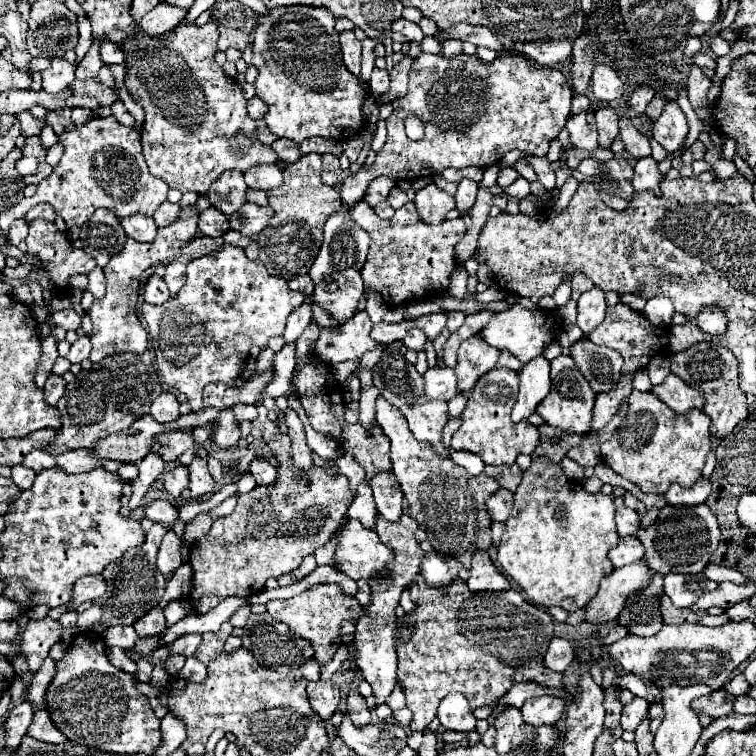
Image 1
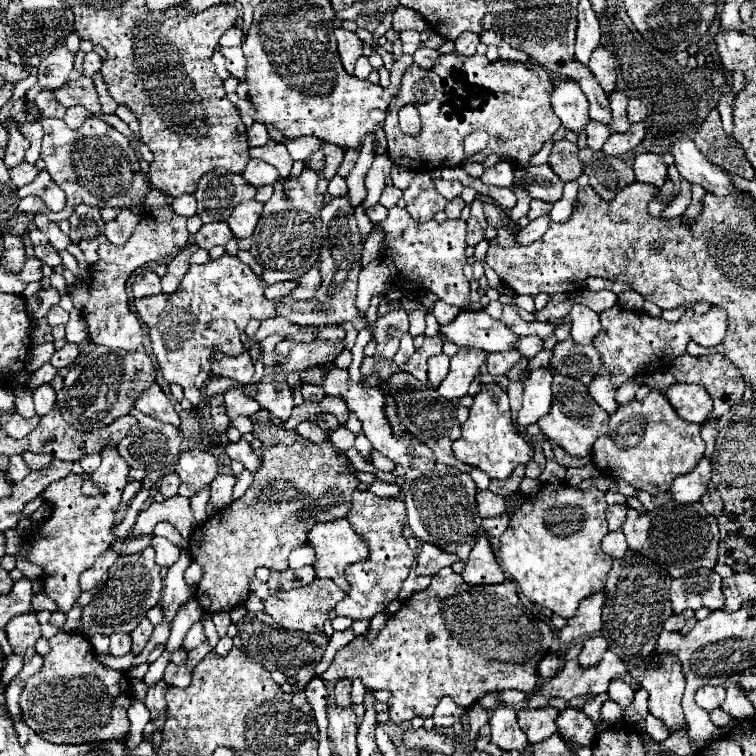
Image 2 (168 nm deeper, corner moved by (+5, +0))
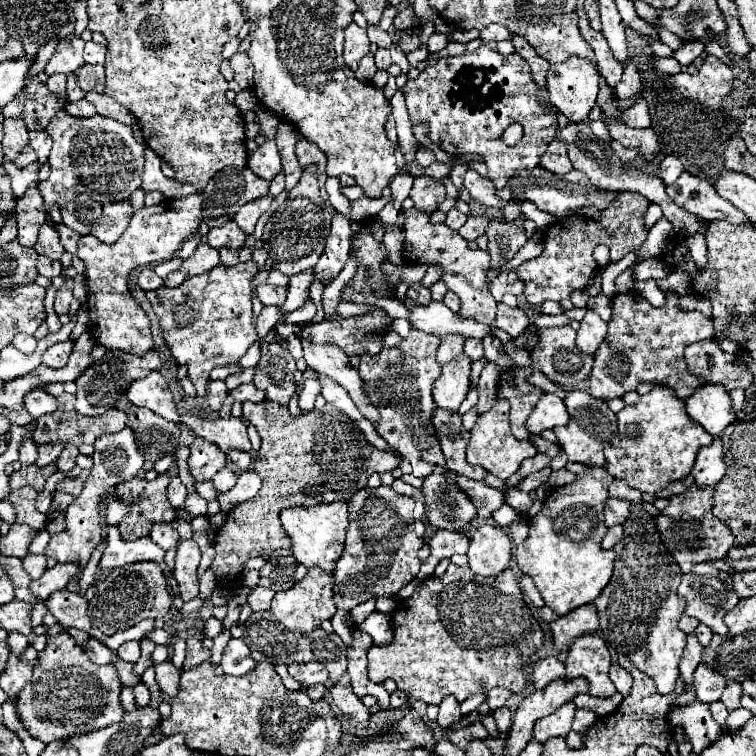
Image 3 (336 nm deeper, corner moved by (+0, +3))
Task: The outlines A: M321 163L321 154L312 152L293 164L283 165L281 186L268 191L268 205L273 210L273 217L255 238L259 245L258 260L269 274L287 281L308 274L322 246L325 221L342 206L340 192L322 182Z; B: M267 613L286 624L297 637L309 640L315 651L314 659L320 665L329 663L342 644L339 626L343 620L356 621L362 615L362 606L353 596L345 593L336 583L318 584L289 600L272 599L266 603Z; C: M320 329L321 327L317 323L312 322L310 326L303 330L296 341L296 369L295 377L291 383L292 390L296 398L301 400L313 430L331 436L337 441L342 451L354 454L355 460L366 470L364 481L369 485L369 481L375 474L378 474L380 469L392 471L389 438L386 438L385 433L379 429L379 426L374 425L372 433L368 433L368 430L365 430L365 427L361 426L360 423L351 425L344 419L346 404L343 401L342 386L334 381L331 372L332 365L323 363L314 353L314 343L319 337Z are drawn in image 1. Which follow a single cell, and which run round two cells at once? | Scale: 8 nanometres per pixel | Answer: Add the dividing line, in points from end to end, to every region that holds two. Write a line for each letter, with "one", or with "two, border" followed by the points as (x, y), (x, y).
A: one
B: one
C: one

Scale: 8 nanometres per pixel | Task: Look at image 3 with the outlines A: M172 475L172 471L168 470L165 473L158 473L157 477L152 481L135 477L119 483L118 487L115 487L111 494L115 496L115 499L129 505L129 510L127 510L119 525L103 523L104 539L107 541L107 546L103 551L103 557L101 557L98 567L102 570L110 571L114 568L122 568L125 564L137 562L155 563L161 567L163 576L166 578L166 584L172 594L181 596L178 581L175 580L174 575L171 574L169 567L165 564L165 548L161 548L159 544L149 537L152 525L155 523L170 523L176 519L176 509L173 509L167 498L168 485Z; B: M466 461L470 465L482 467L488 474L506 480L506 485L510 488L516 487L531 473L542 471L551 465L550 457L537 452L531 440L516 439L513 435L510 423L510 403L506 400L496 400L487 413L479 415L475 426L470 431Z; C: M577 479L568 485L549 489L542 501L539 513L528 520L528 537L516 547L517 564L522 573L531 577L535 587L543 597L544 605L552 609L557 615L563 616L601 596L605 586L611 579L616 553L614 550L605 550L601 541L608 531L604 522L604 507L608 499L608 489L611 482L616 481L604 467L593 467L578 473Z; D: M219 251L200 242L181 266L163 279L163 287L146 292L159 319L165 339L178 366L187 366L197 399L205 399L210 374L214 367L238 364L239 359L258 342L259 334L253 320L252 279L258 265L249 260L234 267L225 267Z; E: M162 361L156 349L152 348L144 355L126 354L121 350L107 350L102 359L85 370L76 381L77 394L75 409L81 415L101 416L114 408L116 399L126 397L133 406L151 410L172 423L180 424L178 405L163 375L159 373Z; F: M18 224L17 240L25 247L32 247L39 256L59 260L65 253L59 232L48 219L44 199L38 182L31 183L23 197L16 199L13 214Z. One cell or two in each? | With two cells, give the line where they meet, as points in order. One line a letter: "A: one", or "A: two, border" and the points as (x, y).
A: two, border (115, 526), (118, 528), (119, 535), (125, 540), (148, 535)
B: two, border (538, 452), (533, 456), (527, 457), (506, 480)
C: one
D: two, border (222, 264), (206, 272), (189, 276), (176, 287), (169, 287), (164, 283)
E: two, border (158, 372), (152, 371), (140, 378), (135, 378), (125, 388), (125, 395)
F: two, border (48, 221), (38, 229), (36, 240), (33, 243), (34, 247)

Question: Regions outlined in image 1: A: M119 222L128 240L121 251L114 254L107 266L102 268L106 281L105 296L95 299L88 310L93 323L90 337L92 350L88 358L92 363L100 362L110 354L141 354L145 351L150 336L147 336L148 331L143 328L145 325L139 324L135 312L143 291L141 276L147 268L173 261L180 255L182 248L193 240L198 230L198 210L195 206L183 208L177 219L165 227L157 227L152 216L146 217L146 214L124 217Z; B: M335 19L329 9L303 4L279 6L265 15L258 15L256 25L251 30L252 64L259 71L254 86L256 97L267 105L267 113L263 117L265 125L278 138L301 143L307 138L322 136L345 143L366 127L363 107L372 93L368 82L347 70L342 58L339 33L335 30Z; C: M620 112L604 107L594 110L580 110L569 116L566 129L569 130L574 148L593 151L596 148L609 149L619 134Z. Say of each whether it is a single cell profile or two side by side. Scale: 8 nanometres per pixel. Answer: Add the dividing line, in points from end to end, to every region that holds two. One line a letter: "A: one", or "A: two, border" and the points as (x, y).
A: two, border (158, 227), (151, 241), (143, 242), (131, 238), (128, 239)
B: one
C: two, border (594, 111), (597, 129), (598, 147)

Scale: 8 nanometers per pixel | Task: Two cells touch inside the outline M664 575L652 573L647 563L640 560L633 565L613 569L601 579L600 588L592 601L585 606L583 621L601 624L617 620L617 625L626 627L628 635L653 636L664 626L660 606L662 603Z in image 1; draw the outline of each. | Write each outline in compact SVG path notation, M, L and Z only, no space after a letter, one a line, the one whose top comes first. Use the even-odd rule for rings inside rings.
M644 560L613 569L601 579L597 594L585 606L583 621L597 625L617 619L625 609L629 593L645 588L651 577L652 571Z
M652 573L650 582L642 590L629 593L625 609L621 610L617 625L626 627L628 635L653 636L664 626L660 606L662 603L664 575Z

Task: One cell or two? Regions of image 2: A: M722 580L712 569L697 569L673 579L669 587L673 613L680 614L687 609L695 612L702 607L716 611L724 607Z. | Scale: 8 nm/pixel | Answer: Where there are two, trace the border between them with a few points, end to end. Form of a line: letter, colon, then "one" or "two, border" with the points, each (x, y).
A: one

